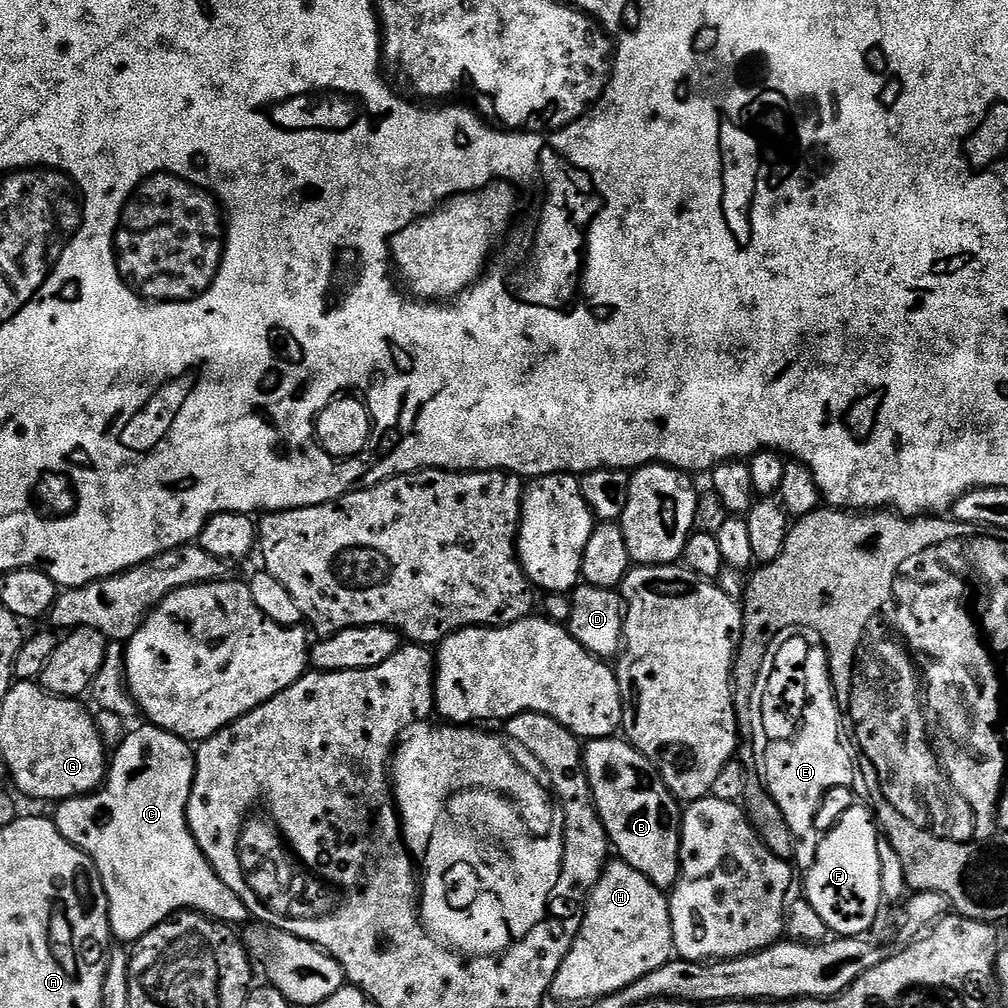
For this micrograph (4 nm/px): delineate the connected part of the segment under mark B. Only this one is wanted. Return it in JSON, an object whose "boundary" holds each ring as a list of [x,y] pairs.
{"boundary":[[[616,736],[587,741],[582,750],[582,767],[591,786],[592,800],[599,812],[600,821],[603,822],[609,843],[619,859],[633,866],[639,873],[646,874],[659,888],[665,890],[674,888],[680,877],[682,808],[676,797],[665,786],[660,772],[628,741]]]}

